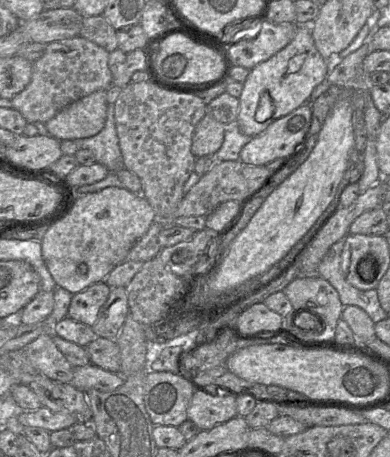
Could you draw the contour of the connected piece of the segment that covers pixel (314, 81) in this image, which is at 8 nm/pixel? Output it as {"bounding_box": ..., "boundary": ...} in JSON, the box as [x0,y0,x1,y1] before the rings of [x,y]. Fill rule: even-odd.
{"bounding_box":[237,26,327,137],"boundary":[[[298,26],[292,41],[252,68],[239,97],[237,124],[249,137],[262,133],[274,121],[307,103],[314,88],[327,77],[327,61],[317,50],[309,26]]]}

